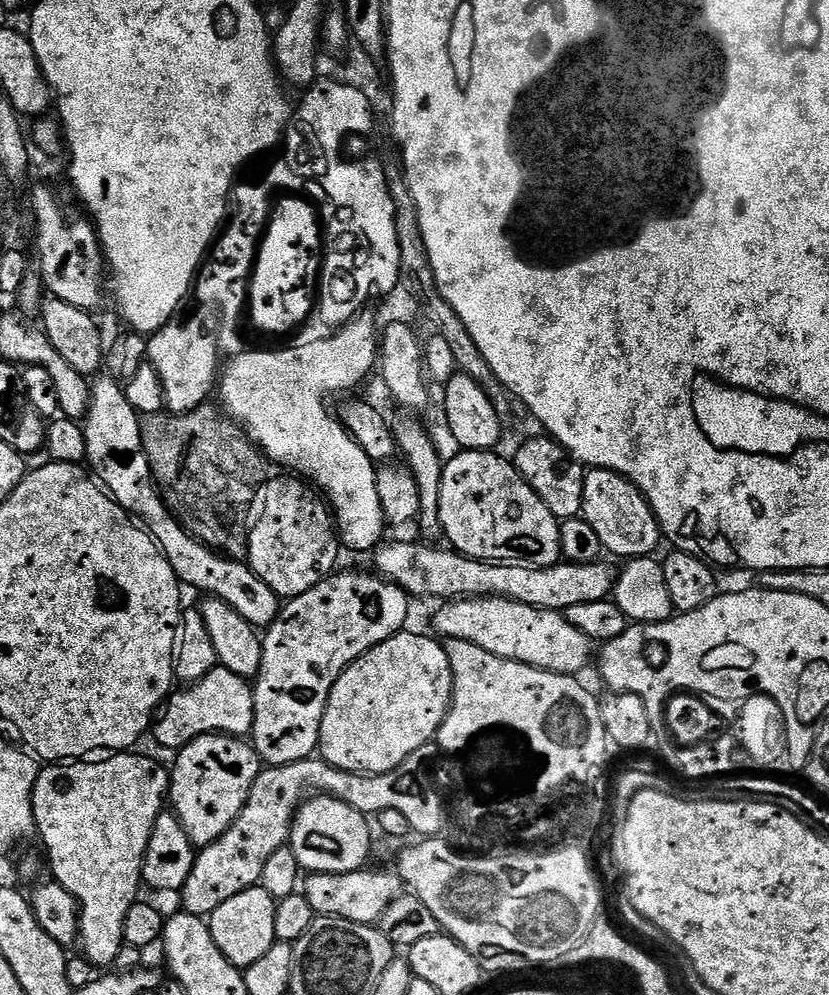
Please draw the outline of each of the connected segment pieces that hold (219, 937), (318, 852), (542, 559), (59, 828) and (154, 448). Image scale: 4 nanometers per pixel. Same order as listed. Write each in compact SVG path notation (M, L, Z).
M257 886L242 890L242 894L234 894L234 898L222 902L222 906L218 906L218 910L212 912L207 921L208 929L212 931L218 950L222 950L224 957L235 968L248 969L277 942L274 934L276 901L273 896L266 894L264 888Z
M323 794L303 801L292 819L290 846L305 873L329 872L346 874L365 867L372 852L372 832L368 829L365 813L354 810L346 802Z
M492 450L457 453L445 463L438 494L443 539L449 540L447 543L461 556L472 560L527 564L534 568L561 563L561 521L546 510L546 502L520 477L515 463L495 456L497 453Z
M131 750L117 752L109 755L109 760L96 760L93 764L88 762L52 762L39 769L36 785L32 791L32 813L36 823L36 832L40 840L44 843L44 848L48 851L46 864L52 867L51 879L55 883L61 884L80 904L80 934L78 937L79 951L87 958L91 964L96 965L97 969L104 970L107 964L112 964L120 956L120 951L125 951L124 943L124 923L126 914L130 914L130 906L137 903L136 896L142 889L142 873L144 870L144 855L146 846L150 842L150 834L154 830L154 822L160 817L161 812L166 808L166 797L170 792L170 772L167 767L158 762L151 761L150 758L135 756Z
M205 402L192 412L147 417L140 430L144 453L148 463L152 465L152 478L164 505L172 511L172 515L179 520L188 535L222 556L243 561L248 554L248 507L251 506L252 499L254 504L258 493L268 483L270 464L235 420L225 415L219 407L211 408L210 405L211 403Z

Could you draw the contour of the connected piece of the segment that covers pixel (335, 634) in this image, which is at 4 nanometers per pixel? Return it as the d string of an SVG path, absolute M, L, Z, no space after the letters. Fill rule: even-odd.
M340 572L325 576L314 590L294 597L281 607L276 621L268 625L262 636L262 666L254 678L254 726L250 733L256 755L265 765L293 764L309 759L319 749L320 727L328 696L336 679L360 656L374 646L386 642L405 627L410 597L404 589L379 574Z

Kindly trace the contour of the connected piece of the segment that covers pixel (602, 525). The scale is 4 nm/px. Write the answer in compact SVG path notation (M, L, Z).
M588 468L584 473L584 510L582 519L590 526L594 526L594 534L598 534L598 542L602 542L604 552L613 552L616 556L623 558L639 558L652 556L655 548L662 544L662 533L660 524L653 514L648 499L638 491L628 479L619 476L617 472L611 472L605 468Z

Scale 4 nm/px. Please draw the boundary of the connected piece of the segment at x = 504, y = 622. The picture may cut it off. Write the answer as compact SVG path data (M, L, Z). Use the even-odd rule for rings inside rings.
M477 596L475 598L457 598L439 605L432 624L436 627L435 635L449 640L469 640L474 646L482 646L482 650L490 650L498 658L513 660L531 668L541 668L544 672L557 672L563 676L576 676L588 664L588 655L593 645L570 622L562 612L551 612L545 608L526 606L517 600L507 600L501 596Z

